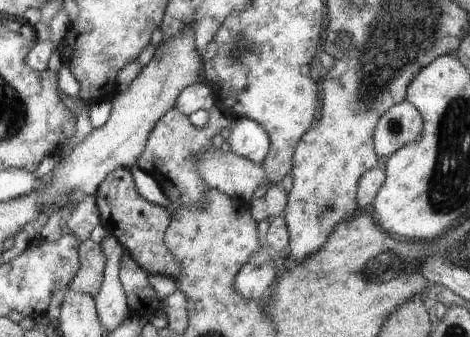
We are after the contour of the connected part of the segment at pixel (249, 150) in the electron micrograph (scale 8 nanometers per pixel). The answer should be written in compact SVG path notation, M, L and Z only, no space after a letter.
M233 115L224 149L236 153L252 164L261 165L269 153L270 141L263 128L254 121Z

